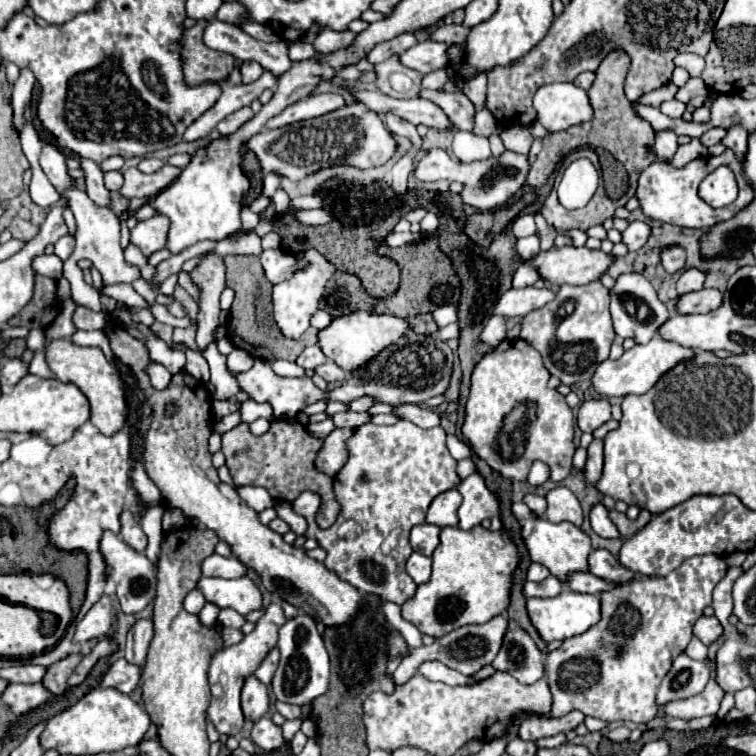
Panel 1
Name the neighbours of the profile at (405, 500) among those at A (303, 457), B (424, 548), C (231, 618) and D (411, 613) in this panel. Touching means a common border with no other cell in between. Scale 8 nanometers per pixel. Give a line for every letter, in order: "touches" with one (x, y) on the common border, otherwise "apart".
A: touches (321, 504)
B: touches (409, 534)
C: apart
D: touches (412, 597)

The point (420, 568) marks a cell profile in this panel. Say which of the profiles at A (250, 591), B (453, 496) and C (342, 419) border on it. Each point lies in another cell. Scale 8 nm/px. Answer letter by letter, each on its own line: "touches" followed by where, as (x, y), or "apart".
A: apart
B: apart
C: apart

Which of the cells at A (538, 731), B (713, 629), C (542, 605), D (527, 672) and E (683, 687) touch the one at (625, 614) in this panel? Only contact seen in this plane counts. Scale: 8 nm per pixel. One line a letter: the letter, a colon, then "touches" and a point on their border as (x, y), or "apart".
A: touches (569, 712)
B: touches (693, 623)
C: touches (588, 627)
D: touches (543, 666)
E: touches (661, 682)

